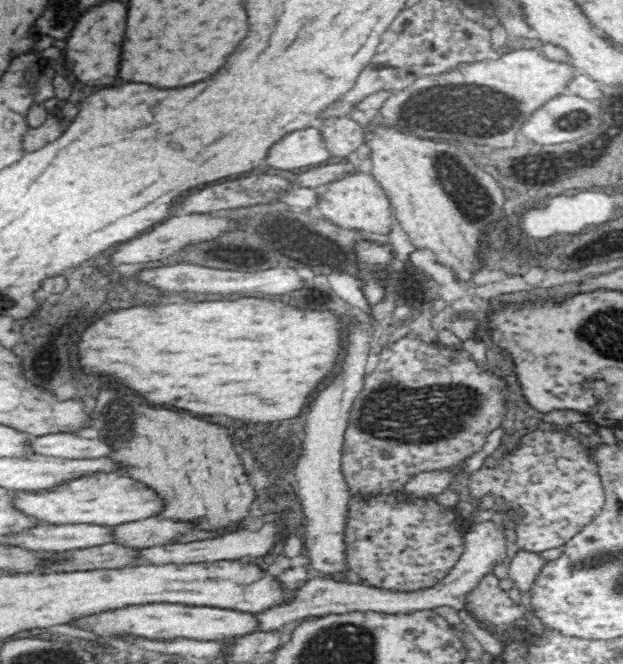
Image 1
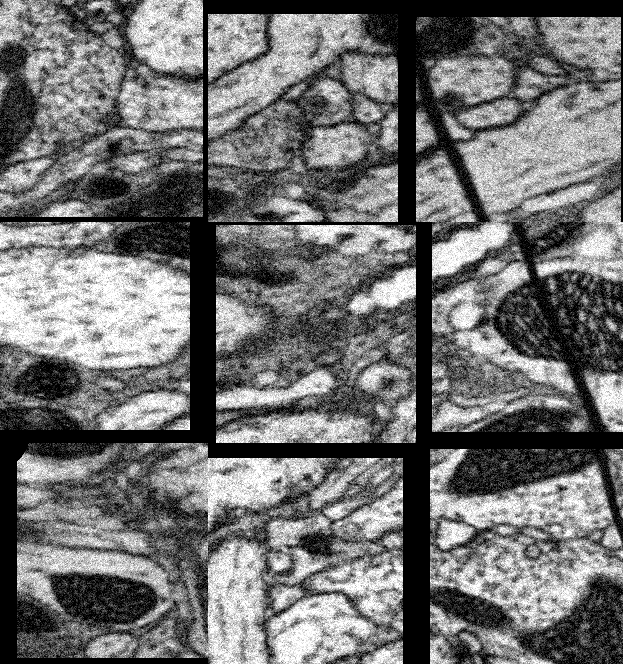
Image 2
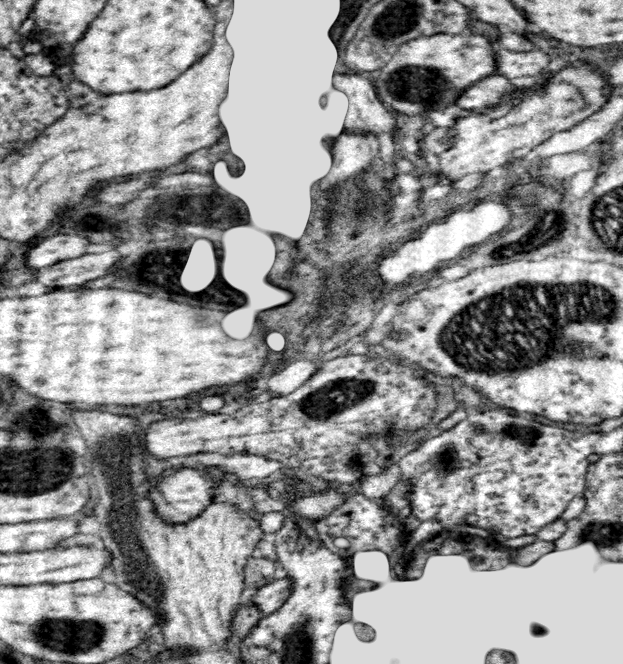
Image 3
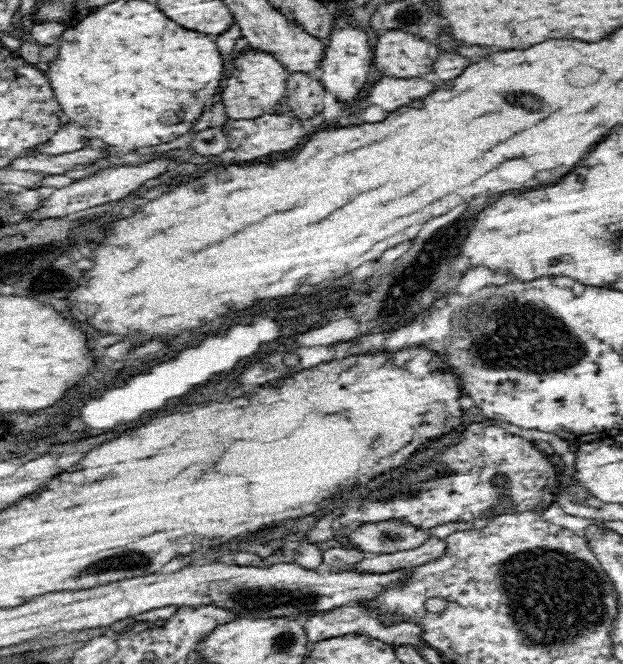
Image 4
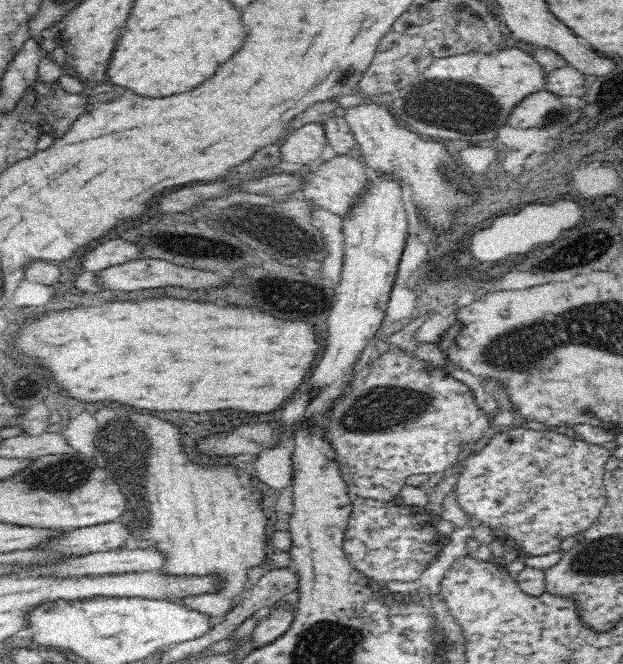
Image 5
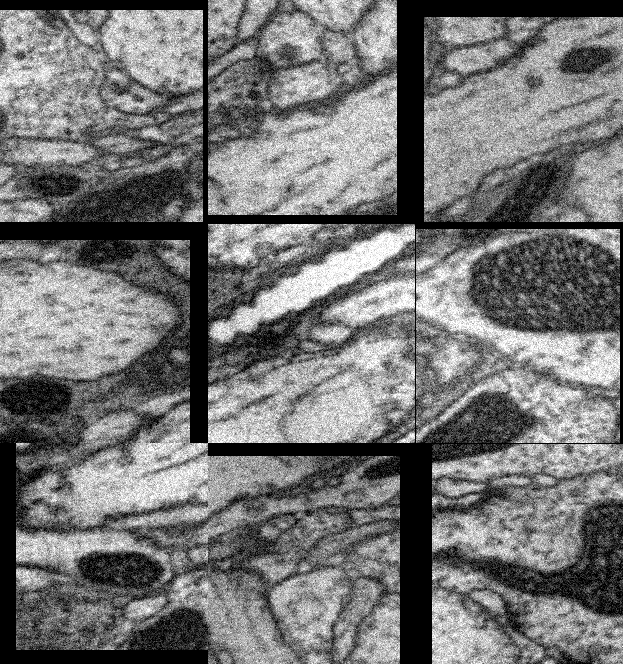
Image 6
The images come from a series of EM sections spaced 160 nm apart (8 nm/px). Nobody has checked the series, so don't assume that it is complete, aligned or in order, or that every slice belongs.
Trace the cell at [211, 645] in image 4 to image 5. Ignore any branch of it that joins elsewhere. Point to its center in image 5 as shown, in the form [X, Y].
[348, 634]

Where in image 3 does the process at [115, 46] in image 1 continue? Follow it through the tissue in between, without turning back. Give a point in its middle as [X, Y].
[63, 13]

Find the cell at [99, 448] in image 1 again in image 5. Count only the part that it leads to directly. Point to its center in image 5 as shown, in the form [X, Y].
[22, 446]

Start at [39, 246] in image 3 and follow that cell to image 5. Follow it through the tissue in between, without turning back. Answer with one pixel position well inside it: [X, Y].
[114, 252]

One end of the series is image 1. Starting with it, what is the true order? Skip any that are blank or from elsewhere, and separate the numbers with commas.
1, 5, 3, 2, 6, 4

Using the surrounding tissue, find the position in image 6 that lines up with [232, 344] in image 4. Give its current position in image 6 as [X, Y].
[282, 294]

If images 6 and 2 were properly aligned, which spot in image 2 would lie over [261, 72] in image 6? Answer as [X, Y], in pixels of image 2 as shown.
[285, 121]

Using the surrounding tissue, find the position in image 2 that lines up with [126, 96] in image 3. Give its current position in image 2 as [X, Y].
[184, 68]

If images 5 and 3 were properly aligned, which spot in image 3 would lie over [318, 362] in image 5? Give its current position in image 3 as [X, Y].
[298, 350]

